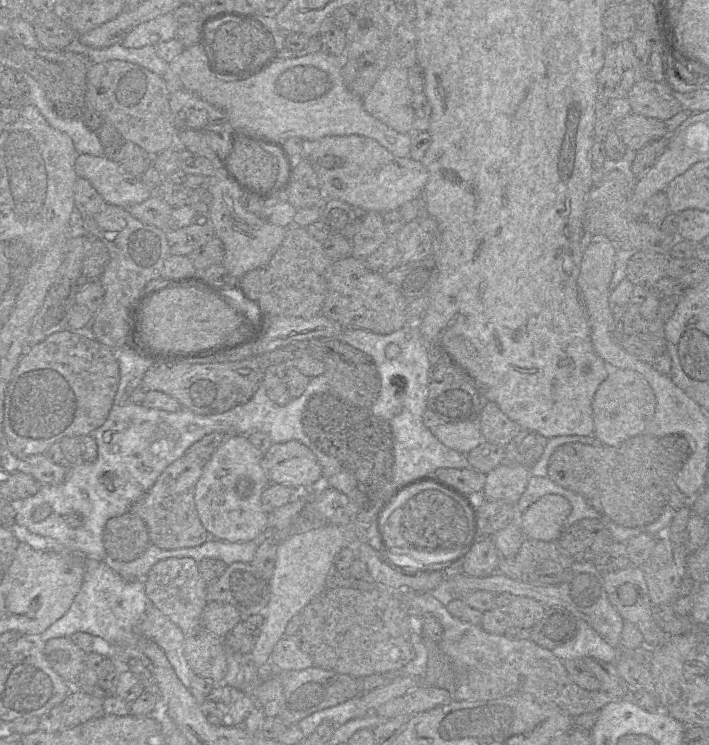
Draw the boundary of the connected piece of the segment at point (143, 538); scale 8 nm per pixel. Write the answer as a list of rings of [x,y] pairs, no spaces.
[[[133,512],[112,517],[104,526],[103,545],[109,561],[132,561],[141,556],[149,544],[147,527]]]

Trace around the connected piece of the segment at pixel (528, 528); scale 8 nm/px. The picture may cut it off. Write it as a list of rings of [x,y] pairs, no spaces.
[[[544,495],[517,515],[517,525],[526,538],[556,542],[571,509],[571,504],[565,497]]]

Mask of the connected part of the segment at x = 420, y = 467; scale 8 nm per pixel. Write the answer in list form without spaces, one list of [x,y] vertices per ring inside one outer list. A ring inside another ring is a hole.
[[[407,324],[402,329],[391,334],[381,335],[367,330],[344,330],[337,340],[360,350],[370,356],[376,365],[381,378],[379,397],[371,406],[370,411],[376,417],[386,420],[394,433],[394,464],[392,467],[393,483],[400,484],[422,475],[434,473],[439,468],[468,468],[467,454],[450,449],[443,445],[423,424],[423,414],[427,409],[428,380],[430,361],[428,358],[429,346],[421,335],[418,324]],[[390,344],[397,344],[400,348],[399,355],[394,359],[386,357],[386,348]]]

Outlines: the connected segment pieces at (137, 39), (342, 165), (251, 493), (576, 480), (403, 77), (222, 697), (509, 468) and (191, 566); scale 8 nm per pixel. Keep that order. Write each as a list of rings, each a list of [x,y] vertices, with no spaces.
[[[167,13],[136,26],[125,36],[121,44],[126,48],[157,46],[174,39],[178,27],[179,24],[172,13]]]
[[[326,136],[305,141],[303,156],[319,179],[325,199],[338,199],[365,212],[389,212],[420,198],[428,180],[426,168],[410,157],[397,157],[376,140],[361,136]]]
[[[230,435],[205,462],[202,474],[195,487],[195,506],[210,541],[247,542],[259,540],[265,534],[269,512],[261,503],[261,493],[269,484],[262,467],[262,453],[247,435]]]
[[[642,433],[618,447],[568,442],[551,454],[547,477],[584,497],[598,513],[616,524],[645,529],[669,506],[670,495],[677,489],[677,475],[693,449],[693,438],[681,433],[663,437]]]
[[[385,67],[371,90],[362,97],[364,109],[399,133],[413,132],[413,91],[408,83],[408,69]]]
[[[215,685],[200,707],[205,716],[209,713],[217,715],[224,726],[243,726],[253,709],[253,699],[231,686]]]
[[[501,463],[486,474],[486,482],[478,500],[516,504],[525,492],[531,471],[522,465]]]
[[[169,557],[156,562],[144,578],[145,592],[151,602],[185,634],[200,628],[200,618],[207,604],[207,582],[199,572],[198,562],[190,557]]]

